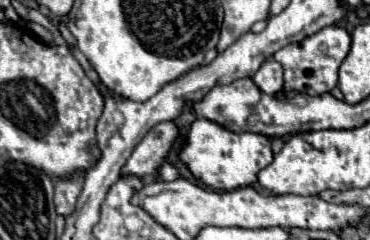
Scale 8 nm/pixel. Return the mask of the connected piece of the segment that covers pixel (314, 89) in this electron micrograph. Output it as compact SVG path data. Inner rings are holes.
M326 26L320 32L306 36L302 42L292 42L272 54L284 68L284 92L300 92L306 96L320 96L338 84L338 68L350 50L350 34L338 26Z

